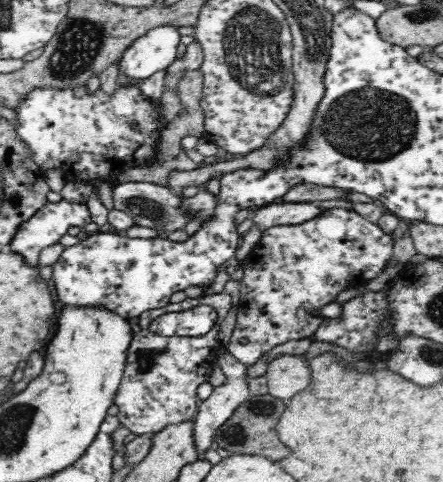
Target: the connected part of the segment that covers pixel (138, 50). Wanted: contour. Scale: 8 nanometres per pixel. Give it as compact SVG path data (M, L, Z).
M174 24L155 26L135 40L120 58L122 78L127 82L142 82L173 64L181 42L180 27Z

